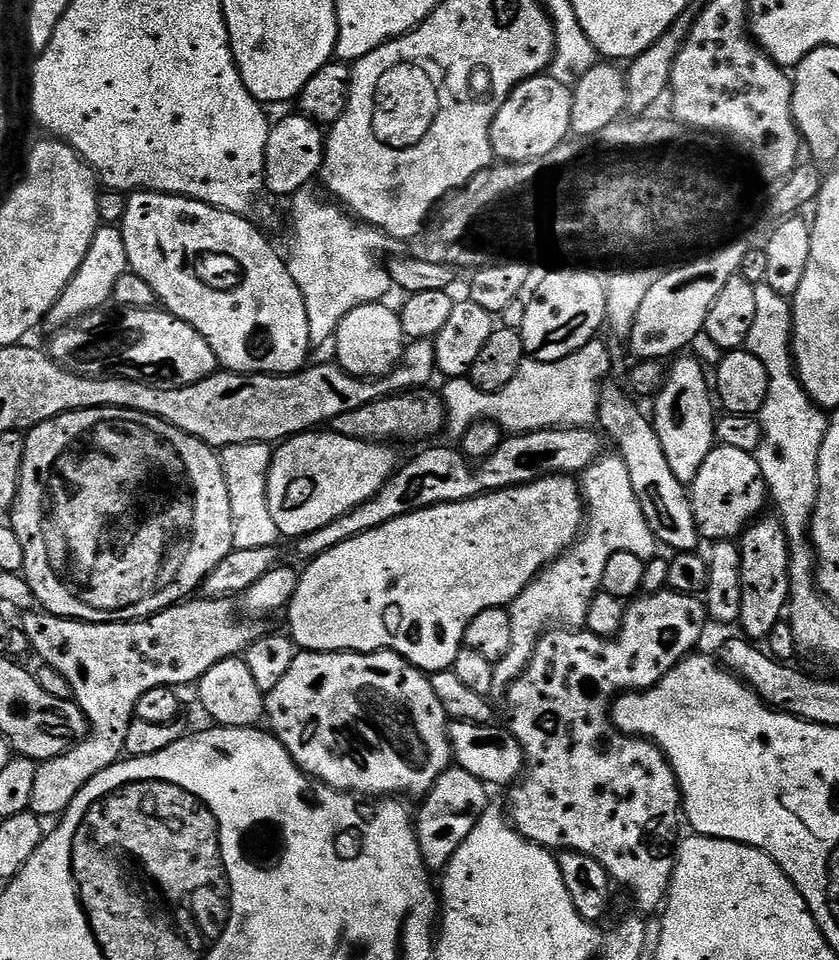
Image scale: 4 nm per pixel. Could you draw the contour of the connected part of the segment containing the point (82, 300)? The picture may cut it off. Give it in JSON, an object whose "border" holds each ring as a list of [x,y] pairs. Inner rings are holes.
{"border":[[[100,227],[94,234],[94,242],[90,242],[90,250],[86,258],[82,258],[82,266],[78,266],[78,274],[70,278],[66,290],[62,290],[58,302],[54,302],[46,321],[47,327],[52,327],[52,330],[66,328],[84,316],[89,316],[91,312],[101,311],[107,305],[104,303],[112,300],[114,286],[118,286],[118,280],[129,271],[126,242],[122,238],[119,227]]]}

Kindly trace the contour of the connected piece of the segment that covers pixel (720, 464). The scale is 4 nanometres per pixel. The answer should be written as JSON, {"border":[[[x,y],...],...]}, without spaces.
{"border":[[[725,444],[712,449],[711,456],[700,467],[696,481],[690,485],[690,495],[696,529],[708,542],[735,541],[743,537],[748,525],[765,511],[764,503],[767,505],[770,500],[768,484],[755,455],[746,450],[734,450],[734,446]]]}

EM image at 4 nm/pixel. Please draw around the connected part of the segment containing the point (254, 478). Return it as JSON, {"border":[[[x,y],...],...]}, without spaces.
{"border":[[[238,442],[219,449],[220,465],[224,468],[226,486],[230,490],[230,514],[234,522],[233,548],[238,550],[258,550],[276,548],[282,537],[270,514],[268,501],[268,475],[272,465],[272,444],[262,442]]]}

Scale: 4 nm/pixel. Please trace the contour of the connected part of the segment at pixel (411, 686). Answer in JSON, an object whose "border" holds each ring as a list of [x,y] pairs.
{"border":[[[297,651],[293,664],[274,686],[274,690],[266,693],[264,702],[267,723],[270,725],[272,735],[277,736],[286,746],[286,750],[294,758],[296,765],[301,768],[313,780],[320,780],[323,784],[329,784],[331,788],[337,788],[340,792],[351,792],[360,798],[400,798],[409,792],[412,796],[423,798],[429,790],[438,782],[443,772],[448,771],[453,763],[452,742],[448,737],[448,725],[450,718],[434,692],[431,679],[419,668],[415,668],[410,661],[403,660],[396,652],[306,652]]]}

